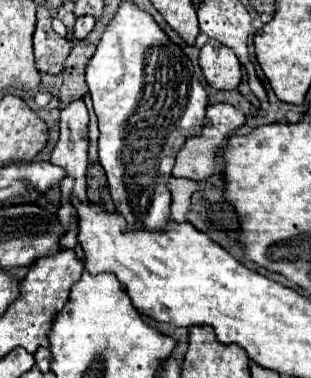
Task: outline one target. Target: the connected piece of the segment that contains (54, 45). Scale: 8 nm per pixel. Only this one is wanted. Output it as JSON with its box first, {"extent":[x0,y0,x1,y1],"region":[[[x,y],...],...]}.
{"extent":[33,18,71,74],"region":[[[51,18],[37,20],[33,46],[35,46],[35,66],[39,72],[45,72],[45,74],[59,74],[71,52],[69,40],[59,36],[51,28]]]}

